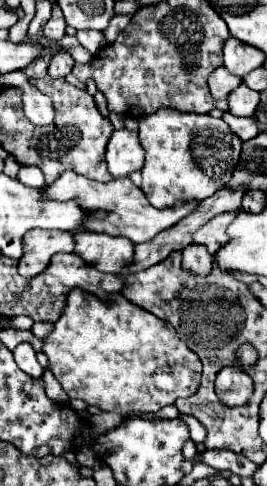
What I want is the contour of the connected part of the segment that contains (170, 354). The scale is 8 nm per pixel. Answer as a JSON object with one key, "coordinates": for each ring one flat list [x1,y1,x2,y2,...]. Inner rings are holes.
{"coordinates":[[70,290,60,320,44,338,42,352,48,356,48,370,60,382,68,398,78,398,88,406,98,406,100,410,116,412,124,418,132,412,158,412,174,404,180,396,192,396,200,386,200,358,178,338,170,324,164,324,152,312,128,302,118,292,110,294,108,300,100,300,86,290]]}

